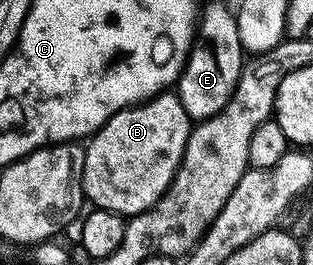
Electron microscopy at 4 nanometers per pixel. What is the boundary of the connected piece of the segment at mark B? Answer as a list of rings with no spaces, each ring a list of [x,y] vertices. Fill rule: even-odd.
[[[170,90],[151,96],[149,100],[132,108],[125,108],[112,114],[112,118],[108,118],[108,122],[104,122],[104,126],[85,141],[86,153],[82,171],[83,197],[91,200],[95,208],[115,212],[123,218],[139,216],[157,200],[161,200],[162,195],[168,190],[180,166],[184,150],[188,146],[191,127],[191,116],[184,110],[178,95]]]

